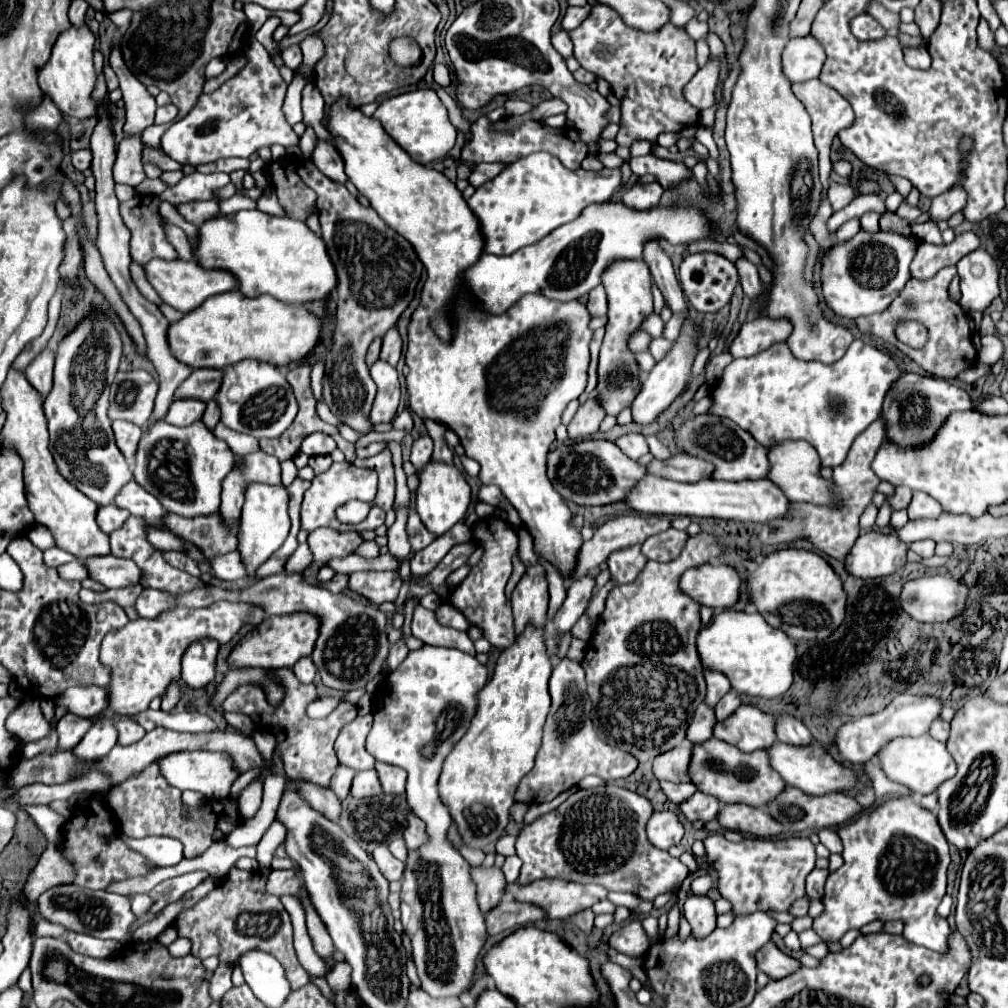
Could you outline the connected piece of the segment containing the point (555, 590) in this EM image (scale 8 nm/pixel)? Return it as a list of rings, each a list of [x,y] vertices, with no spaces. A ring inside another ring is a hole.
[[[539,559],[541,561],[541,565],[545,567],[545,571],[547,571],[547,581],[549,581],[549,611],[547,611],[547,621],[551,621],[553,619],[553,615],[561,609],[561,605],[563,605],[563,601],[565,601],[565,593],[567,593],[567,583],[563,581],[563,577],[557,573],[557,569],[551,565],[551,563],[547,563],[547,561],[543,561],[543,559]]]

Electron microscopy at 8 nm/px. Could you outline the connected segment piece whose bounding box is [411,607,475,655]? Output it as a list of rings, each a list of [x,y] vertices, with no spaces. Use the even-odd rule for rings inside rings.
[[[415,607],[413,621],[411,621],[411,633],[413,633],[413,637],[421,639],[427,645],[453,647],[463,653],[475,655],[473,641],[467,637],[465,631],[457,631],[457,629],[439,625],[435,619],[435,613],[425,607]]]

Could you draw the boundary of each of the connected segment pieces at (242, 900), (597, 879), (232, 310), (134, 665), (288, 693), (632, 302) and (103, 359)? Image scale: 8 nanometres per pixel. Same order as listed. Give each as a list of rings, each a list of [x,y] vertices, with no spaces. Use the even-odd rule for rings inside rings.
[[[231,867],[227,877],[221,879],[213,891],[177,915],[175,927],[179,937],[187,937],[191,941],[191,955],[197,955],[199,959],[219,955],[221,961],[235,963],[245,951],[261,949],[271,953],[283,965],[291,989],[301,989],[309,983],[309,973],[301,967],[293,949],[289,913],[281,905],[279,897],[265,893],[265,879],[259,873]]]
[[[605,783],[593,789],[575,791],[563,805],[555,811],[541,815],[531,825],[525,825],[517,837],[517,857],[523,861],[519,883],[527,885],[535,879],[555,877],[573,883],[595,883],[605,887],[607,891],[625,891],[633,893],[639,899],[655,899],[659,893],[675,889],[679,893],[679,885],[687,879],[687,867],[671,857],[667,851],[653,847],[645,835],[647,819],[653,815],[653,805],[643,795],[621,789],[613,783]]]
[[[235,289],[209,297],[193,313],[169,323],[167,341],[173,357],[195,369],[223,369],[243,359],[287,365],[315,349],[319,341],[319,319],[303,305],[287,305],[269,295],[249,299]]]
[[[219,601],[205,609],[179,607],[159,615],[157,619],[137,619],[127,623],[117,633],[109,633],[103,639],[101,661],[113,669],[109,685],[111,709],[119,715],[137,715],[145,711],[153,697],[163,697],[167,685],[181,677],[181,657],[193,641],[217,639],[219,643],[229,643],[245,623],[259,625],[263,619],[265,613],[259,607]]]
[[[277,669],[269,673],[285,691],[285,697],[281,705],[273,707],[267,701],[267,695],[259,683],[247,683],[237,687],[225,701],[223,709],[233,711],[233,713],[243,713],[253,719],[255,727],[259,731],[269,731],[277,739],[275,755],[283,759],[285,763],[285,773],[291,779],[305,779],[305,781],[315,781],[321,787],[329,787],[329,779],[333,777],[339,761],[333,749],[333,743],[341,731],[341,727],[357,717],[357,707],[353,703],[341,701],[327,717],[323,719],[311,719],[307,717],[307,705],[317,701],[317,689],[313,683],[301,685],[297,677],[293,675],[291,669]]]
[[[643,259],[633,261],[615,261],[615,265],[601,275],[601,283],[607,293],[609,301],[609,321],[607,321],[607,333],[601,345],[599,355],[599,385],[595,389],[595,397],[605,405],[607,415],[617,415],[623,407],[627,407],[633,397],[635,389],[639,387],[637,375],[639,367],[633,357],[633,353],[627,349],[627,337],[631,331],[637,331],[641,321],[653,311],[653,295],[651,295],[651,273]]]
[[[93,309],[85,319],[81,319],[73,331],[69,331],[61,341],[55,353],[53,367],[53,389],[45,397],[45,415],[49,419],[49,449],[59,467],[59,473],[75,485],[81,493],[85,493],[97,505],[113,503],[113,497],[121,491],[121,487],[133,477],[131,469],[115,445],[111,419],[107,417],[109,409],[109,385],[119,367],[119,359],[123,353],[123,341],[107,311]]]

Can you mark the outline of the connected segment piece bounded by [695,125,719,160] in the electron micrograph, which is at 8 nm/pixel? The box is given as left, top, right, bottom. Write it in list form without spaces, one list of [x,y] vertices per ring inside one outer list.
[[[702,125],[697,126],[695,138],[708,149],[710,157],[715,160],[718,159],[719,151],[713,139],[712,130],[710,128]]]

